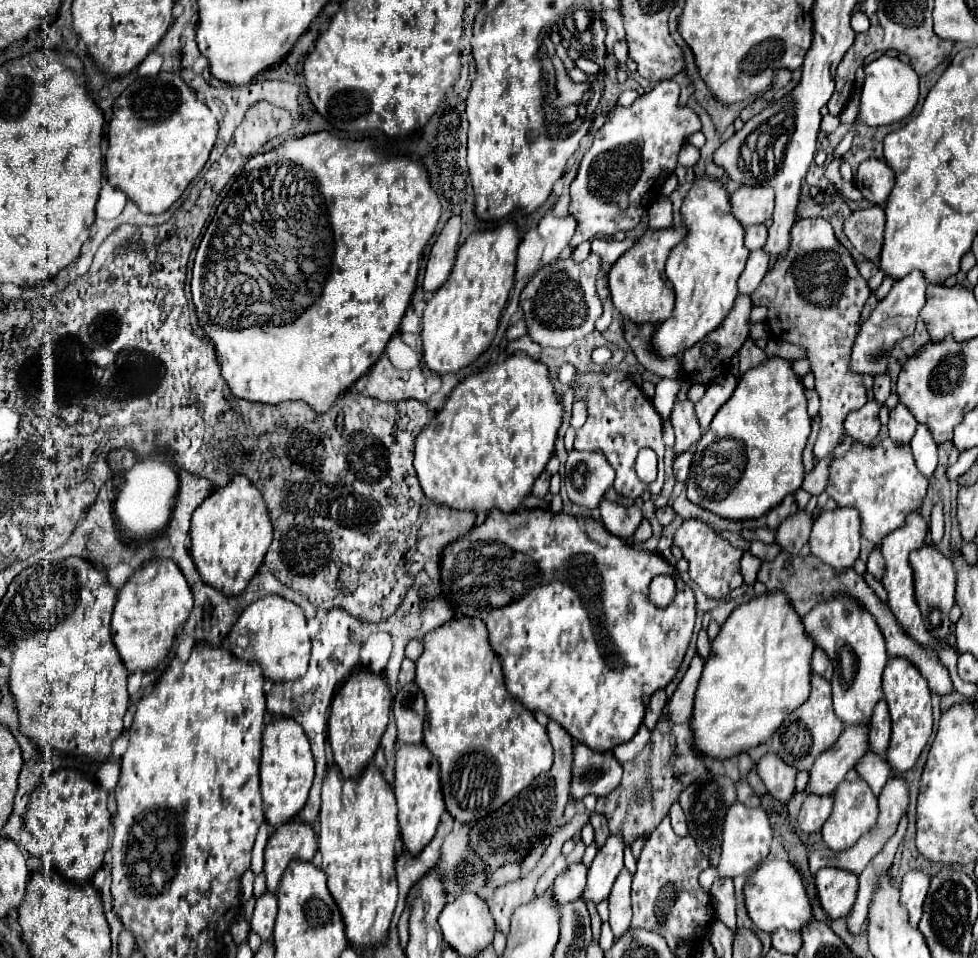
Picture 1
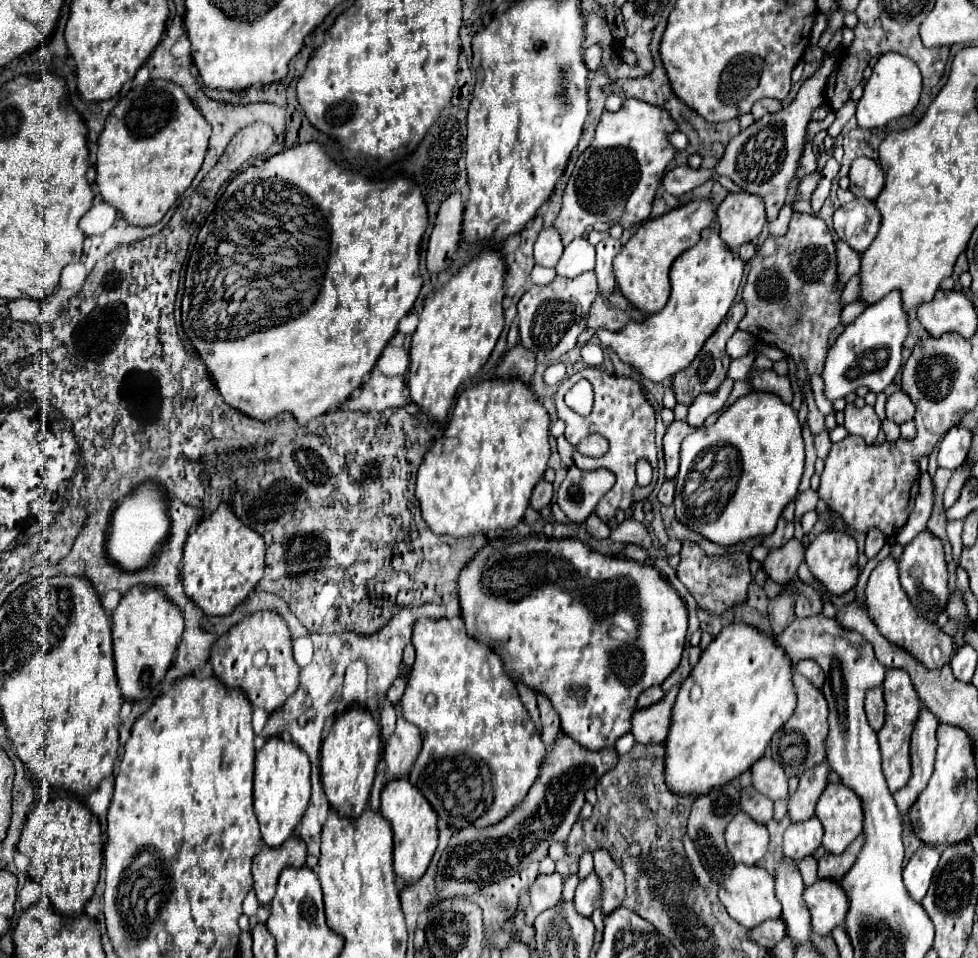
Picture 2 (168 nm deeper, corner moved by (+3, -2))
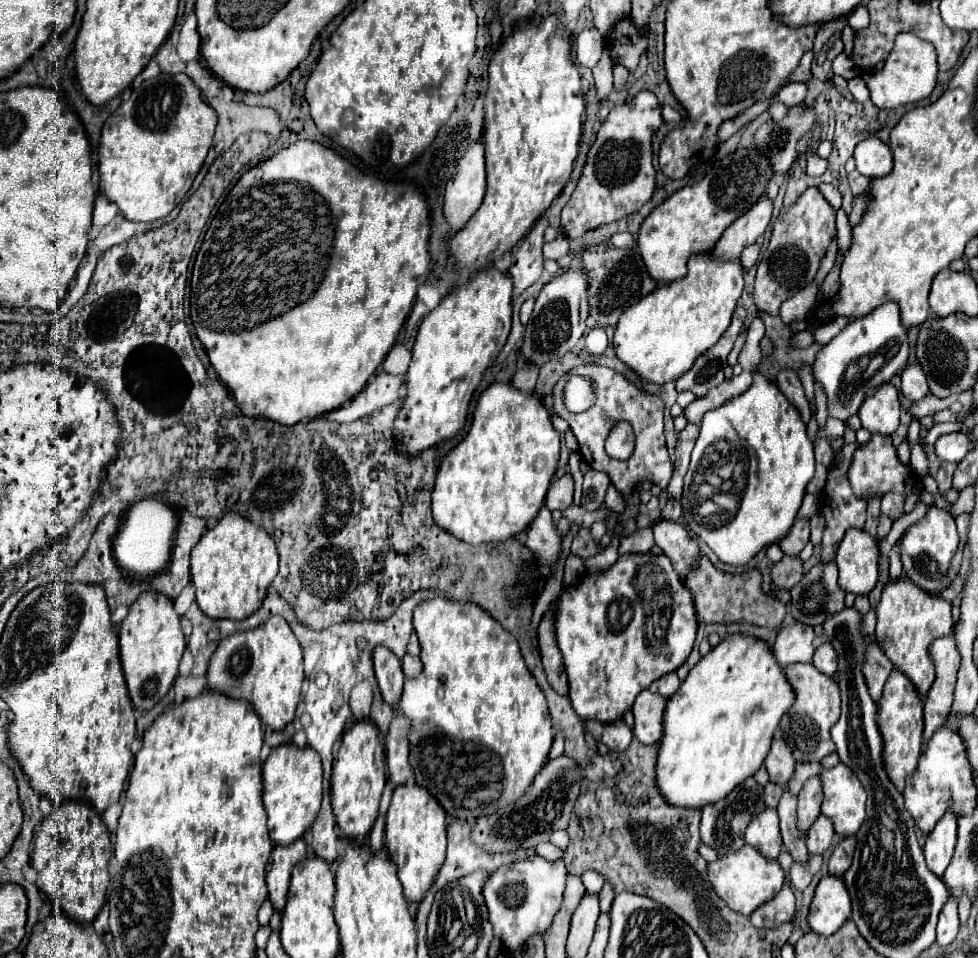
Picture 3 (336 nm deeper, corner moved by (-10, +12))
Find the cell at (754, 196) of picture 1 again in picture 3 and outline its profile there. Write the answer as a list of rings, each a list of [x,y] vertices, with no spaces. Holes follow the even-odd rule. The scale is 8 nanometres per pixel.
[[[765,195],[761,201],[751,205],[745,215],[741,215],[733,225],[725,229],[721,239],[715,245],[715,255],[725,257],[725,259],[739,259],[741,251],[755,243],[759,235],[765,233],[767,225],[771,223],[771,213],[773,213],[773,201]]]

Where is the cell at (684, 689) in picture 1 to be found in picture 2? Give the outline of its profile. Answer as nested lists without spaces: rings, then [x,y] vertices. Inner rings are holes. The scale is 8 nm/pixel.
[[[678,687],[668,691],[664,699],[660,699],[660,703],[646,707],[646,709],[636,709],[632,713],[630,733],[634,735],[636,743],[652,745],[652,743],[662,743],[666,739],[676,695],[678,695]]]

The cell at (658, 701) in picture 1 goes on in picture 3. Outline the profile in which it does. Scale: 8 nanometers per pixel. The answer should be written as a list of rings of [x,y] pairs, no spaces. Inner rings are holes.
[[[671,671],[671,673],[659,677],[657,681],[653,681],[653,685],[649,687],[649,691],[651,693],[659,693],[663,697],[671,697],[677,691],[677,687],[681,687],[681,679],[677,677],[675,671]]]

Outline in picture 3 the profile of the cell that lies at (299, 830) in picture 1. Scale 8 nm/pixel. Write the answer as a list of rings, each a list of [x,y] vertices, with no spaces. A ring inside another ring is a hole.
[[[297,839],[289,845],[275,845],[271,851],[271,867],[267,873],[267,887],[269,887],[269,899],[275,907],[275,911],[283,911],[287,889],[289,889],[289,877],[291,869],[297,861],[305,859],[307,843],[305,839]]]

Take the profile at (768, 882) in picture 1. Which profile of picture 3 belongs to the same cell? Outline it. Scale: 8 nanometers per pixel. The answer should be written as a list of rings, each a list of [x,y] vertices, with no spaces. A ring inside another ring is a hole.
[[[743,845],[737,853],[719,857],[717,861],[709,863],[709,881],[717,895],[735,911],[743,915],[751,915],[757,907],[765,905],[765,901],[771,901],[785,883],[785,873],[781,869],[781,863],[777,859],[761,857],[757,849],[751,845]]]

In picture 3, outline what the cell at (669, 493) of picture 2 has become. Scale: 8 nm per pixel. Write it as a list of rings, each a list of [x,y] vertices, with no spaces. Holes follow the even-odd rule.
[[[667,501],[665,511],[661,511],[661,515],[657,519],[673,519],[677,521],[681,517],[681,501]]]

